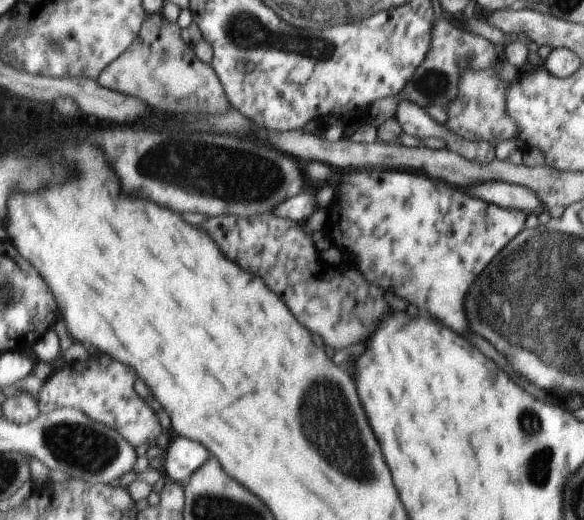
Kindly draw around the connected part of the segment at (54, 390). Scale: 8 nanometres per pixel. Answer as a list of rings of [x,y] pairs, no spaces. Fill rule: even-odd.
[[[94,355],[88,361],[78,361],[76,365],[56,372],[44,385],[40,393],[40,407],[44,413],[57,409],[78,408],[85,411],[92,419],[112,426],[118,433],[136,448],[156,441],[160,435],[160,423],[154,411],[134,393],[136,373],[132,367],[126,367],[112,359],[110,355]]]

